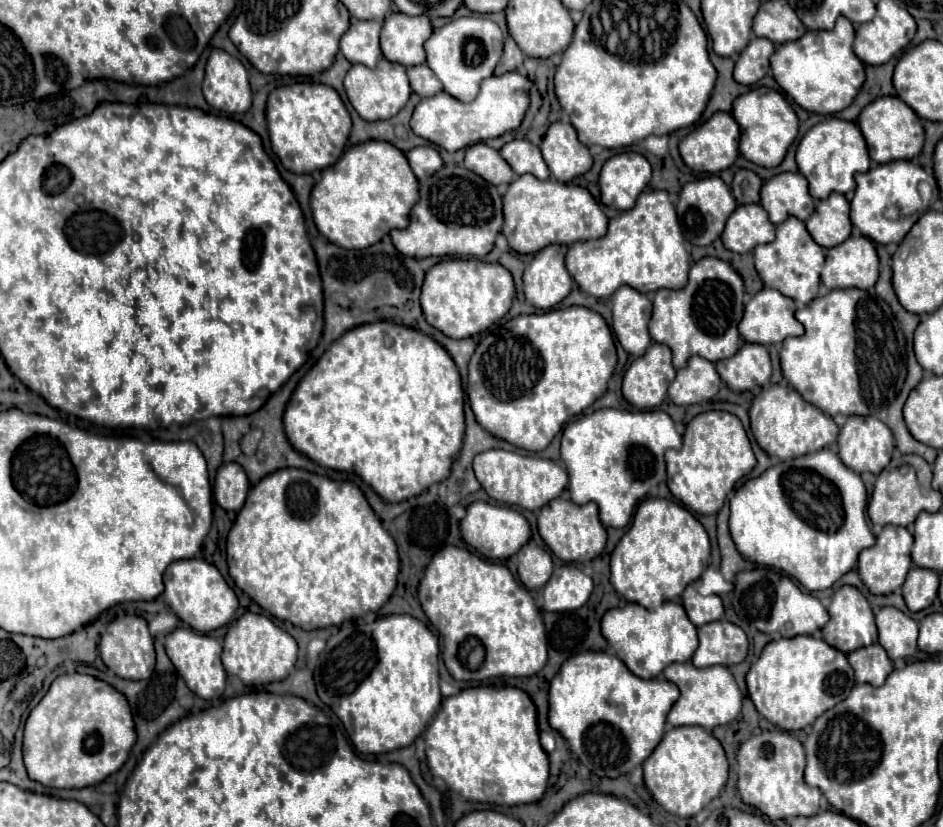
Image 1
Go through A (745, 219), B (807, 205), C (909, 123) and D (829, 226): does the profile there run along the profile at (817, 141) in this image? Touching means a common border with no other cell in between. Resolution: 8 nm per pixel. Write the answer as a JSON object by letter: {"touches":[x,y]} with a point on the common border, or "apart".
{"A":"apart","B":{"touches":[807,186]},"C":{"touches":[865,141]},"D":{"touches":[832,193]}}

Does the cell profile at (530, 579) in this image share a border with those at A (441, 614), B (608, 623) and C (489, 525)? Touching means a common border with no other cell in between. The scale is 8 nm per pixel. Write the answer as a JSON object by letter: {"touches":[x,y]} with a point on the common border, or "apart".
{"A":{"touches":[525,587]},"B":"apart","C":{"touches":[521,547]}}

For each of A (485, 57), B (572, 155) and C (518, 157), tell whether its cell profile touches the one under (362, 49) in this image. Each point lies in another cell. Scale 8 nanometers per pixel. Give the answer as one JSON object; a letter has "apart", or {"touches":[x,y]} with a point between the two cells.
{"A":"apart","B":"apart","C":"apart"}

